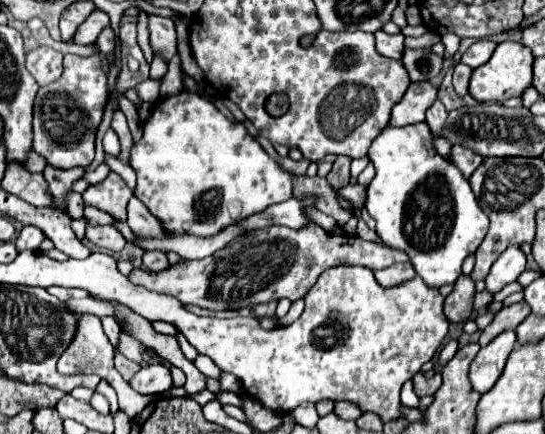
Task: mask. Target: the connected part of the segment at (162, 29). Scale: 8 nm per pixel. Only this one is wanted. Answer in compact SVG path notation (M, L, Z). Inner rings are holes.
M148 16L150 26L150 44L156 54L164 58L164 62L170 62L170 58L176 54L176 30L174 22L170 18L160 16Z

